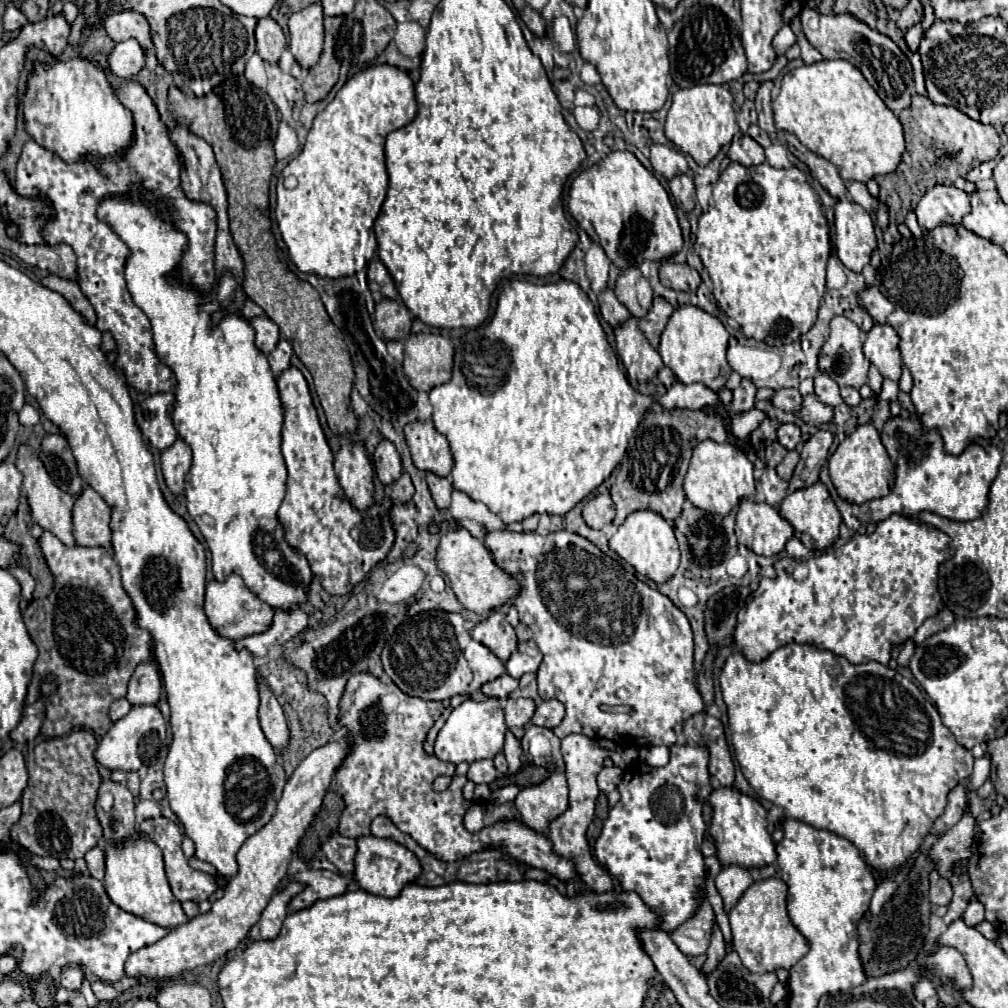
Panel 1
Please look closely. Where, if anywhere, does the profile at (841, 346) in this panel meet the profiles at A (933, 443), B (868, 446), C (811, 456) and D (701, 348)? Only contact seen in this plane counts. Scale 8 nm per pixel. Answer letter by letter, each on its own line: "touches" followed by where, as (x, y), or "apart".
A: apart
B: apart
C: apart
D: apart

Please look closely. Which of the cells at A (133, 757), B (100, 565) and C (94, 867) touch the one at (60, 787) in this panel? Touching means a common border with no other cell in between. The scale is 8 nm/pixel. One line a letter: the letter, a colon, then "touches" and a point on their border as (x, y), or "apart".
A: touches (93, 753)
B: touches (73, 730)
C: touches (90, 849)

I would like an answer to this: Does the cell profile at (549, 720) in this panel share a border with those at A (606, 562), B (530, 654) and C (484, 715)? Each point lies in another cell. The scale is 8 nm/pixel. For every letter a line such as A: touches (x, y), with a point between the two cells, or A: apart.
A: touches (564, 709)
B: apart
C: apart

